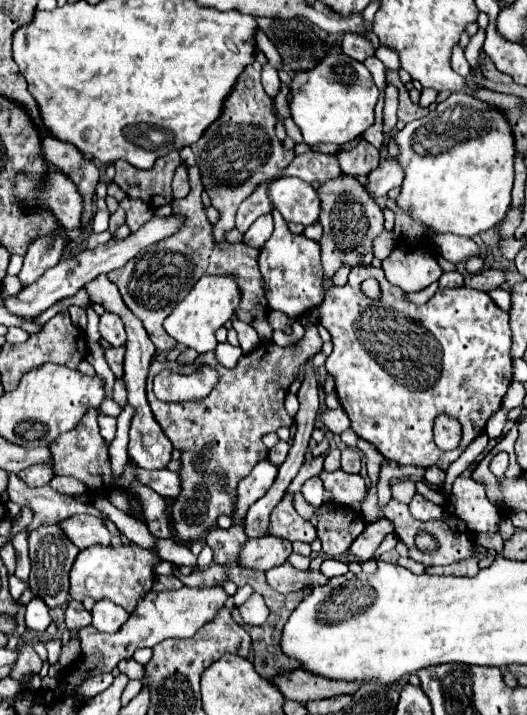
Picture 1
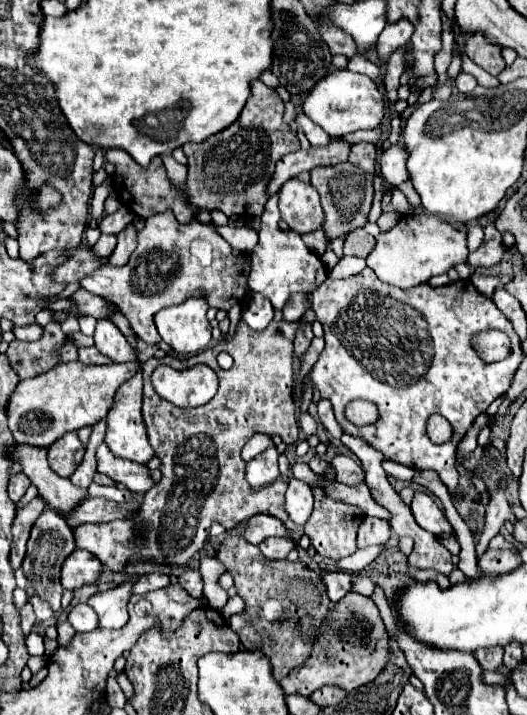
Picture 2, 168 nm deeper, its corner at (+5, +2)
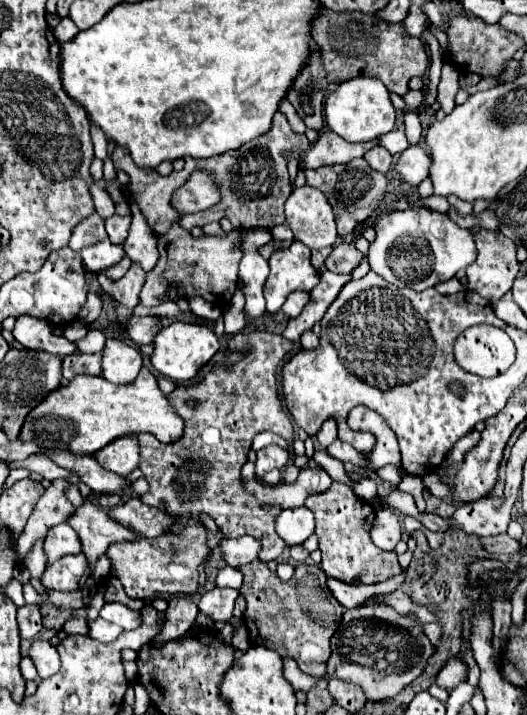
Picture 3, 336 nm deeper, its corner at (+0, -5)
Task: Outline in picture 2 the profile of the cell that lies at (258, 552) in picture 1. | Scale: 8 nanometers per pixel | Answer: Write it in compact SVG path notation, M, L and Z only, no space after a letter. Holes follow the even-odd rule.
M269 537L265 539L259 549L267 559L287 559L289 552L295 547L291 539L285 537Z

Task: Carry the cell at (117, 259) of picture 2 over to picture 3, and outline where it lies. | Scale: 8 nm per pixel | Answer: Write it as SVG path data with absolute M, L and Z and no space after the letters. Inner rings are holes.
M132 262L130 270L120 278L120 280L111 281L103 273L97 275L97 280L102 290L111 298L116 298L120 302L120 308L116 310L118 326L124 324L128 316L132 316L132 308L138 304L138 294L140 286L144 284L144 270L140 264Z

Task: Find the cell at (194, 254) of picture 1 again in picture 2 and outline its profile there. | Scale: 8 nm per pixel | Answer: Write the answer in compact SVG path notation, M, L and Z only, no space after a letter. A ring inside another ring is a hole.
M165 211L145 221L145 227L137 233L137 241L139 245L125 267L103 265L99 271L85 275L81 287L115 303L141 341L151 345L159 343L161 337L157 335L153 315L165 307L179 305L189 297L203 297L209 307L225 311L245 299L249 257L233 257L231 245L213 227L203 225L197 219L181 225L173 211Z

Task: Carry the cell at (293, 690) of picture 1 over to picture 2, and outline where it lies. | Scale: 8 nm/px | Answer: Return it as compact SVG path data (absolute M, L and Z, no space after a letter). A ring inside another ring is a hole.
M347 593L337 605L329 609L327 619L331 619L331 631L327 631L327 635L323 635L323 639L315 643L313 653L303 663L303 667L295 667L287 677L281 679L281 687L287 695L299 693L309 697L323 685L337 685L353 691L361 685L371 683L389 663L389 635L383 621L379 619L379 609L373 599L359 593Z

